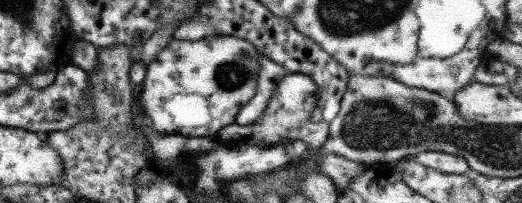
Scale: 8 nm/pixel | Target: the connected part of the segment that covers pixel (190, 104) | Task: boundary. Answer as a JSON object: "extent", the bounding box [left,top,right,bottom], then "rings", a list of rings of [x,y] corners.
{"extent":[140,35,260,139],"rings":[[[180,35],[171,37],[168,44],[165,44],[164,48],[161,48],[161,52],[158,52],[154,57],[154,60],[150,61],[150,63],[146,65],[145,77],[141,82],[142,88],[140,90],[140,104],[143,108],[143,115],[149,120],[149,126],[154,130],[154,133],[160,136],[175,135],[193,139],[199,137],[213,138],[214,135],[218,133],[218,130],[220,130],[219,128],[225,127],[227,124],[230,124],[230,122],[234,123],[234,116],[236,116],[238,109],[255,95],[258,60],[260,60],[257,57],[258,55],[260,54],[257,51],[257,48],[254,48],[253,44],[250,44],[250,41],[230,35],[216,35],[196,40],[186,40],[181,38]]]}

